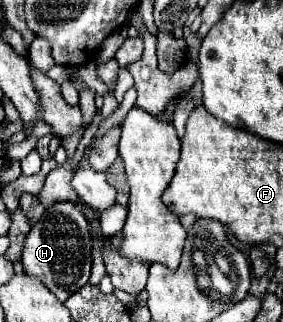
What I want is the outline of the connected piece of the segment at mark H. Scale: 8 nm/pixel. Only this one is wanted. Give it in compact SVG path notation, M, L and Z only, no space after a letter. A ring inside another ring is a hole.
M54 203L48 207L24 241L22 263L24 271L40 279L60 301L66 301L74 291L84 287L92 267L92 241L80 207L74 203Z

